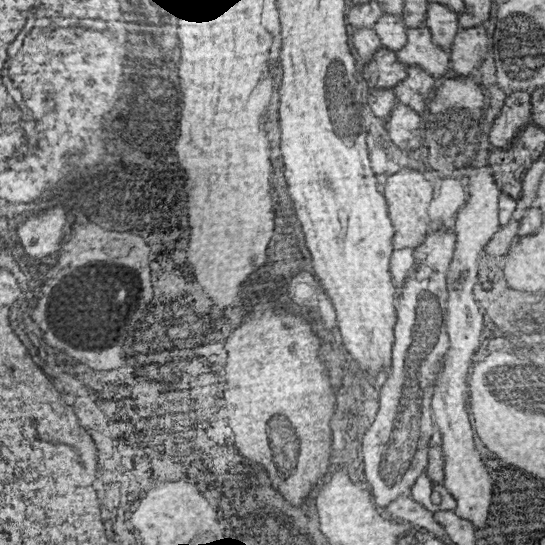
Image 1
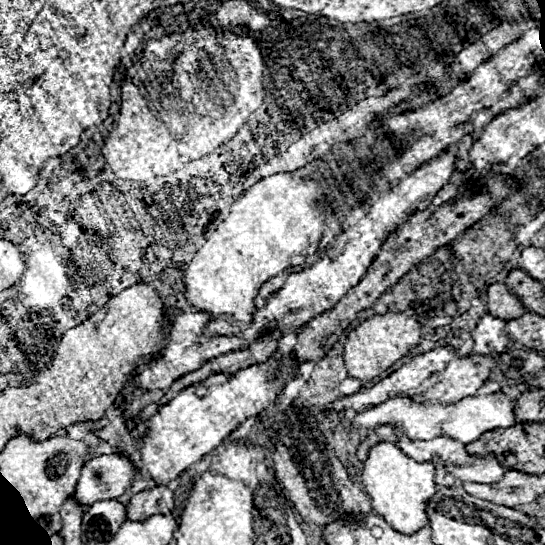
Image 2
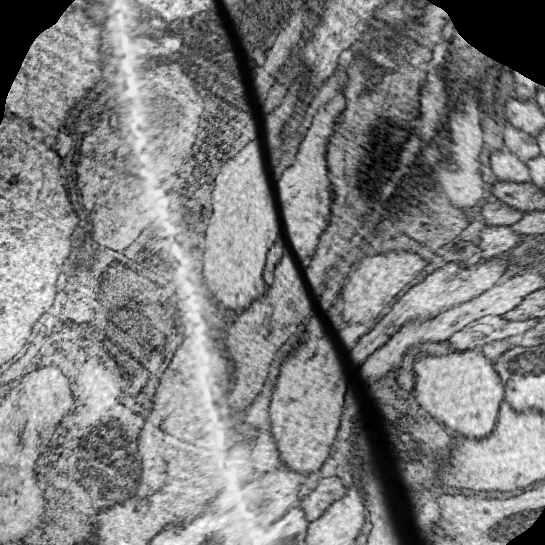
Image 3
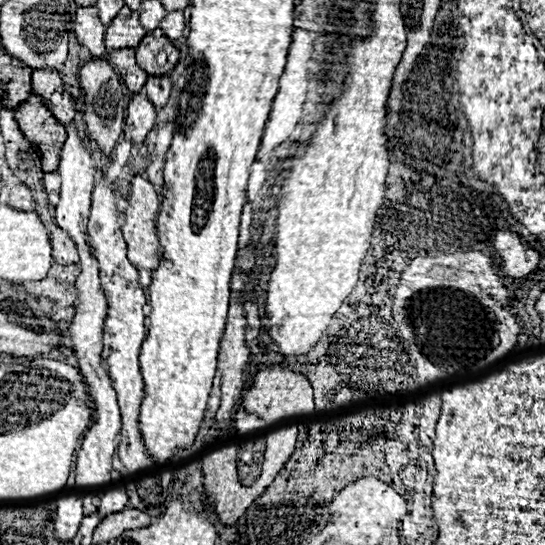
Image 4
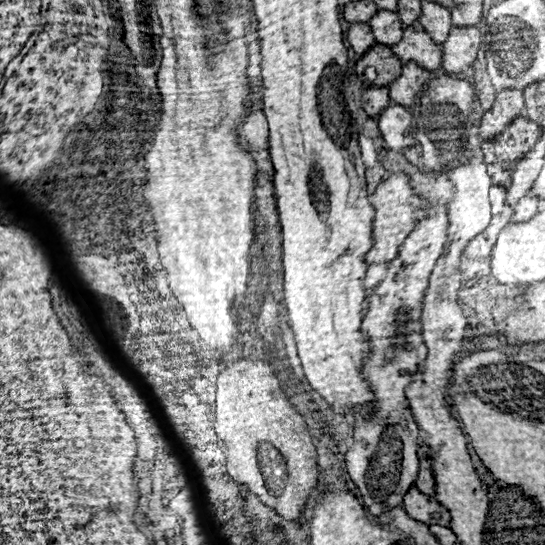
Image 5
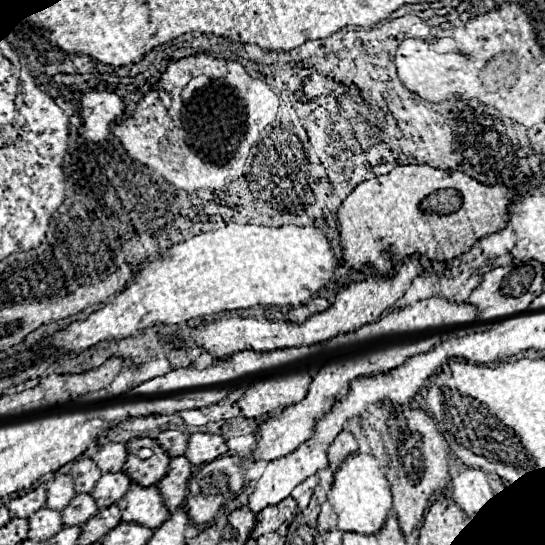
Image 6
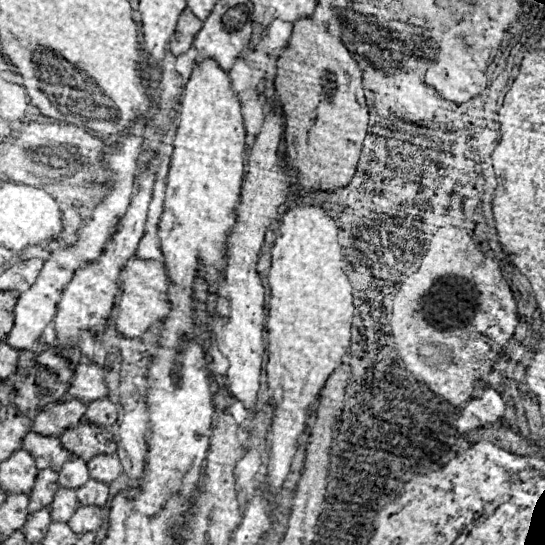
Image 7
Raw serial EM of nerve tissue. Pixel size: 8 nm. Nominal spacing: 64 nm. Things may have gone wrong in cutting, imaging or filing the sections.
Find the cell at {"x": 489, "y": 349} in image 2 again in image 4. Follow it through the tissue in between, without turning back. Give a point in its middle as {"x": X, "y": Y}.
{"x": 138, "y": 118}

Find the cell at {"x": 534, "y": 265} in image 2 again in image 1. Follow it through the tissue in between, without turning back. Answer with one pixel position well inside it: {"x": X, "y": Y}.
{"x": 366, "y": 42}

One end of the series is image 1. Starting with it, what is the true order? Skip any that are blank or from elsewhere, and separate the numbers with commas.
1, 5, 4, 6, 7, 3, 2

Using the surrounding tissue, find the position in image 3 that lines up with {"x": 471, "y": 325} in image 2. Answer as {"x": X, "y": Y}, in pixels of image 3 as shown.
{"x": 481, "y": 236}

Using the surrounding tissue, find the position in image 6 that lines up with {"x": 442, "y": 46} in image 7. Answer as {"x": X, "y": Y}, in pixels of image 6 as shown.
{"x": 465, "y": 82}

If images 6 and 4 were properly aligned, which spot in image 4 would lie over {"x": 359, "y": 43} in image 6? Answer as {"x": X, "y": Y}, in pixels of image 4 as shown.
{"x": 415, "y": 468}

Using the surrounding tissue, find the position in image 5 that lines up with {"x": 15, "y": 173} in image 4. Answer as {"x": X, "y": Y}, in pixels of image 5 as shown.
{"x": 535, "y": 180}

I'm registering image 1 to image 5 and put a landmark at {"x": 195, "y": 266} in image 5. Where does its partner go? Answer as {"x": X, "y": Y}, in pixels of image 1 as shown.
{"x": 215, "y": 251}

